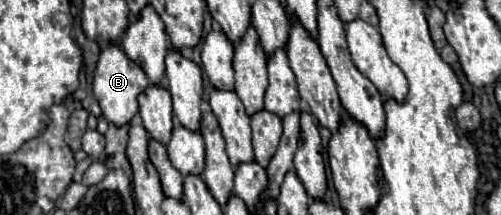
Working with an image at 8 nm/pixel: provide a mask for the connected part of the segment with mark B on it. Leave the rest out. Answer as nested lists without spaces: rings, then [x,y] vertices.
[[[105,43],[101,53],[99,53],[99,61],[95,67],[95,77],[93,77],[93,95],[101,105],[103,117],[115,125],[125,125],[133,119],[133,115],[139,111],[137,105],[137,95],[141,91],[145,91],[145,87],[149,85],[147,75],[143,73],[143,69],[131,61],[123,49],[115,43]]]

